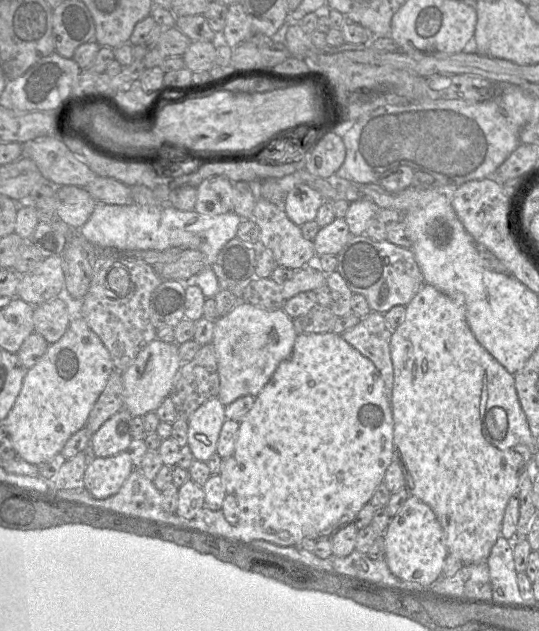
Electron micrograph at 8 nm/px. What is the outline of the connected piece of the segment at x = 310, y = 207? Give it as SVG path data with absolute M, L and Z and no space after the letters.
M304 183L296 184L287 194L283 205L288 218L298 226L314 221L325 199Z

